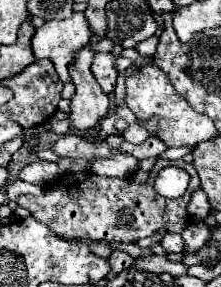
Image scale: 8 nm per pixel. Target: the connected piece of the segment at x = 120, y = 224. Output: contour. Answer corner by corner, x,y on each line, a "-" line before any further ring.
191,163
181,165
185,167
185,171
191,175
189,187
185,191
183,197
179,199
167,199
161,197
155,189
153,183
135,183
133,179
119,179
119,177
103,177
103,175
95,175
91,171
83,171
83,173
65,173
61,175
57,181
53,181
51,185
45,187
45,193
41,197
35,195
21,195
17,199
17,205
25,207
37,221
45,223
51,231
55,231
55,235
59,235
61,239
91,239
91,241
109,241
109,243
135,243
137,239
155,235
161,227
165,227
167,231
173,233
183,233
183,229
191,223
191,217
187,213
187,203
191,199
191,193
199,189
199,177
197,171

